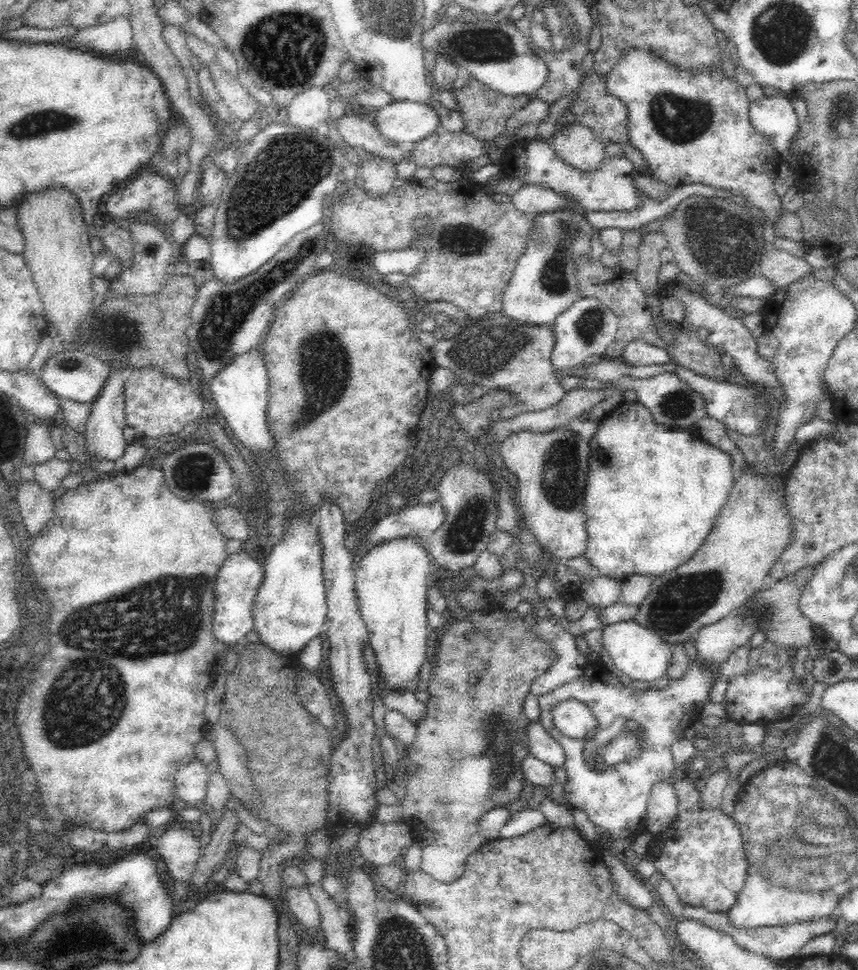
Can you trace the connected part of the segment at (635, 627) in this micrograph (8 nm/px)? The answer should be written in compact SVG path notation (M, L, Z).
M630 618L604 626L602 637L606 661L627 681L640 680L650 683L658 681L666 674L673 656L673 645L662 639L653 629L645 628Z

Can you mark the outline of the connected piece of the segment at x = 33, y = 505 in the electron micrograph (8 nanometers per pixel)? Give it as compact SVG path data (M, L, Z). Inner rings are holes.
M34 481L24 482L18 489L17 504L24 530L30 537L40 534L52 518L53 497L52 492L39 488Z

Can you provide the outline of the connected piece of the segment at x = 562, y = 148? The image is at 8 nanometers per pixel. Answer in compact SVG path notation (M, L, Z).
M568 123L550 140L555 153L580 170L596 170L606 155L605 145L588 125Z

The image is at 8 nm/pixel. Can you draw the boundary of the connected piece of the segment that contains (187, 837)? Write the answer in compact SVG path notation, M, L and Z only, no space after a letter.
M173 821L169 824L154 847L172 880L188 880L196 866L202 844L198 835L184 824L178 825Z

